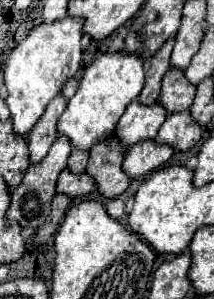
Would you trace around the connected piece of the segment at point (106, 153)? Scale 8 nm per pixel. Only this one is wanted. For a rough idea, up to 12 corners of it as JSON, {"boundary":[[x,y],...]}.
{"boundary":[[115,137],[95,145],[85,169],[107,199],[129,187]]}

